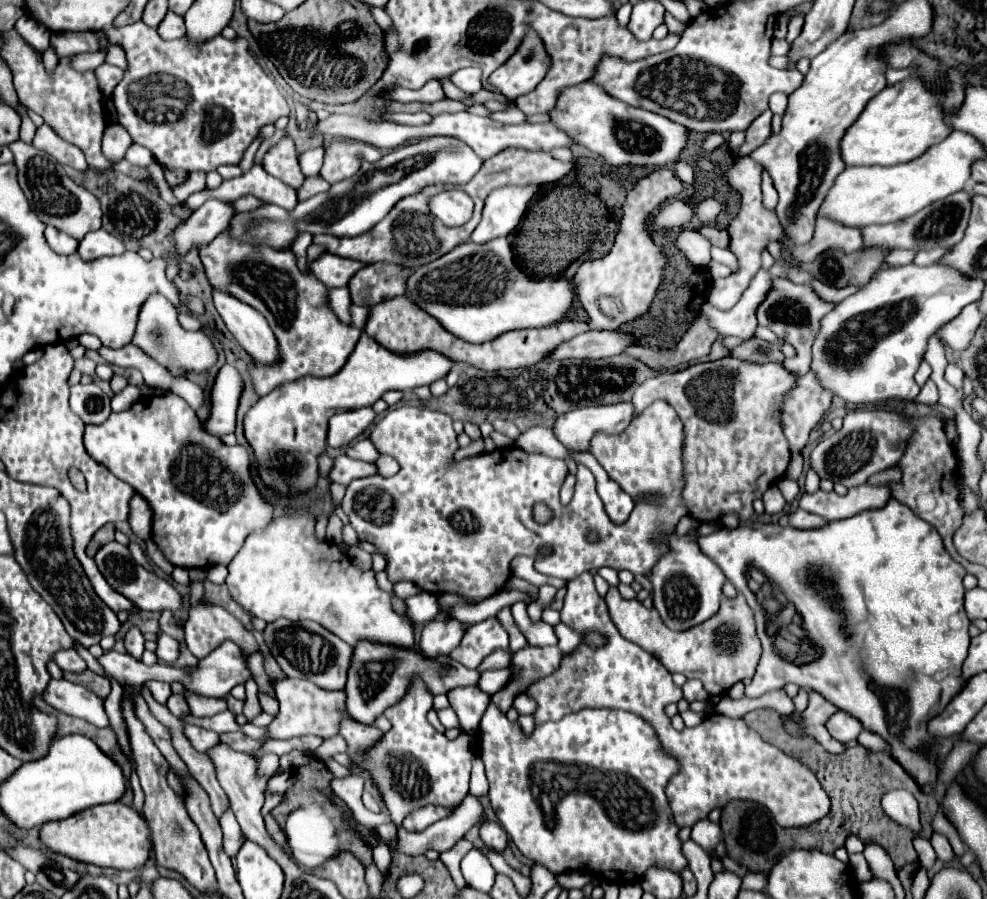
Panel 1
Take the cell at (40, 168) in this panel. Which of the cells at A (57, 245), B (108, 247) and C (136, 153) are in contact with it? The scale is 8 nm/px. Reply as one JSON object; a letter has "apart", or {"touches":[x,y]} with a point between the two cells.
{"A":{"touches":[63,231]},"B":{"touches":[89,231]},"C":"apart"}

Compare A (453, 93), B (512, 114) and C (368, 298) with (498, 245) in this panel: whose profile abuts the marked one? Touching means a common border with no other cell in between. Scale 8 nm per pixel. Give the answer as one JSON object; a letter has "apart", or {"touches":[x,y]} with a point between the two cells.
{"A":"apart","B":"apart","C":{"touches":[405,280]}}

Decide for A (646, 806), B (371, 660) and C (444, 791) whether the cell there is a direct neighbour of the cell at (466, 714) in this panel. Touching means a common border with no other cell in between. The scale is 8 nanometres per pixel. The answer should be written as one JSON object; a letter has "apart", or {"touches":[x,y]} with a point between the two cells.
{"A":{"touches":[481,718]},"B":{"touches":[460,686]},"C":{"touches":[468,733]}}

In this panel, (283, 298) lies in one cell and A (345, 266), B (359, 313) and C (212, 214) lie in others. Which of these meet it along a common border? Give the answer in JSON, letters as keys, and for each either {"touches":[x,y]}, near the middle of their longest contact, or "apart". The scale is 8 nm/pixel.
{"A":{"touches":[318,279]},"B":{"touches":[356,327]},"C":{"touches":[213,240]}}

